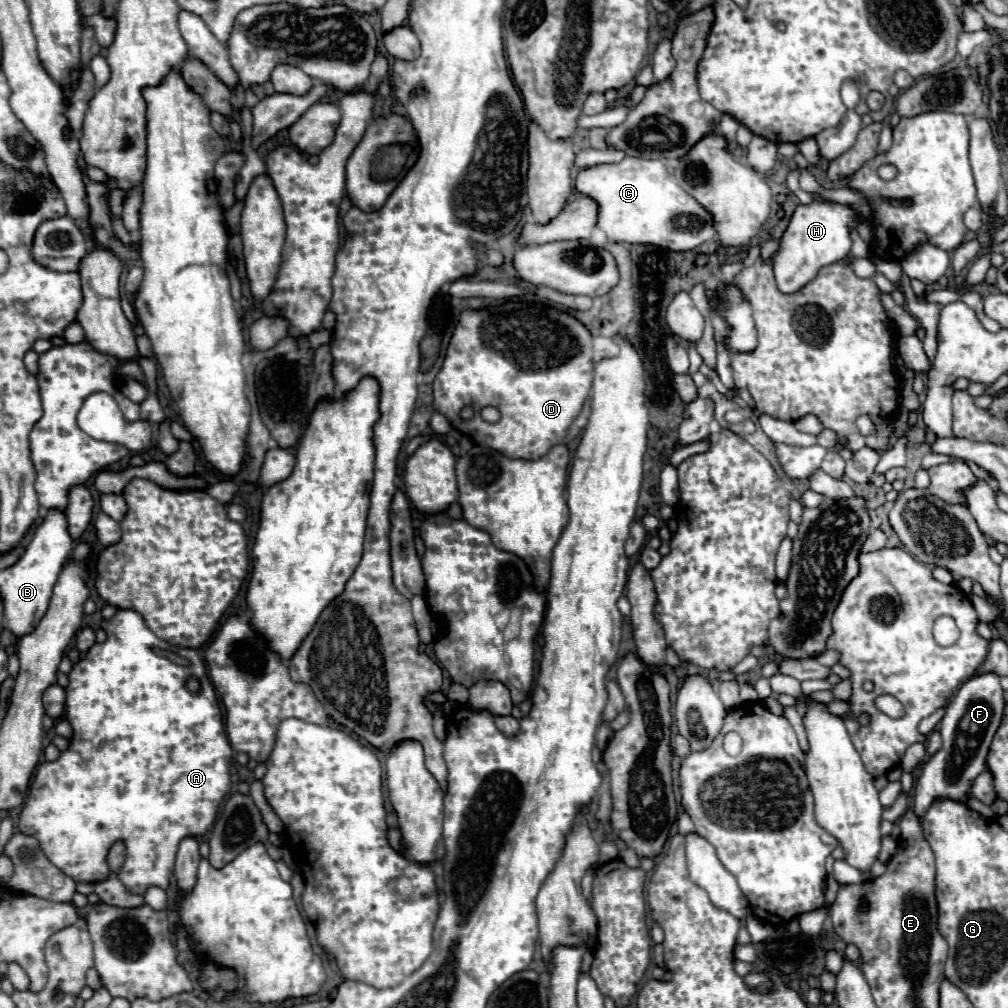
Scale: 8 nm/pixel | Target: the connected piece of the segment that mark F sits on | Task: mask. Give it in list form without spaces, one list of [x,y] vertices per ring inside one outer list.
[[[992,672],[974,674],[964,682],[956,694],[952,696],[950,704],[946,706],[946,714],[940,720],[940,734],[942,734],[942,750],[936,752],[924,766],[922,774],[914,788],[914,814],[922,820],[926,810],[936,798],[952,798],[966,802],[970,796],[970,788],[974,778],[984,770],[986,756],[992,744],[992,736],[1000,726],[1004,712],[1004,696],[1000,686],[1000,676]]]

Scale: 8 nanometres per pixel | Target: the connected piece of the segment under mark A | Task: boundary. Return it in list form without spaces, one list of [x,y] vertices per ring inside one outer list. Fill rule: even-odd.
[[[118,610],[114,614],[112,620],[102,622],[102,628],[106,630],[108,640],[102,646],[92,646],[86,656],[82,660],[78,660],[72,668],[72,672],[68,674],[68,686],[66,686],[66,720],[72,726],[72,738],[70,744],[64,752],[60,752],[60,758],[54,762],[42,762],[36,770],[34,782],[30,786],[30,794],[28,800],[20,812],[20,820],[18,820],[18,828],[22,834],[26,836],[34,836],[40,842],[40,848],[44,850],[46,858],[58,866],[66,876],[70,878],[78,878],[76,882],[102,882],[104,878],[100,876],[108,876],[110,868],[106,864],[106,856],[110,846],[116,840],[124,840],[126,844],[126,862],[122,864],[118,878],[124,884],[124,888],[130,894],[144,894],[150,886],[158,886],[162,890],[166,890],[170,886],[170,876],[172,876],[172,868],[174,868],[174,860],[176,860],[176,850],[182,838],[198,838],[204,836],[218,814],[218,806],[224,800],[224,796],[230,790],[230,770],[228,770],[228,762],[232,756],[232,748],[228,742],[228,736],[224,732],[224,724],[222,724],[222,712],[220,712],[220,704],[214,692],[214,686],[206,674],[206,664],[200,658],[200,654],[196,650],[190,648],[178,648],[172,646],[164,640],[160,640],[156,634],[152,634],[152,630],[148,630],[148,626],[144,624],[142,616],[132,612],[132,610]],[[194,676],[200,680],[200,692],[192,694],[186,688],[186,680]]]

